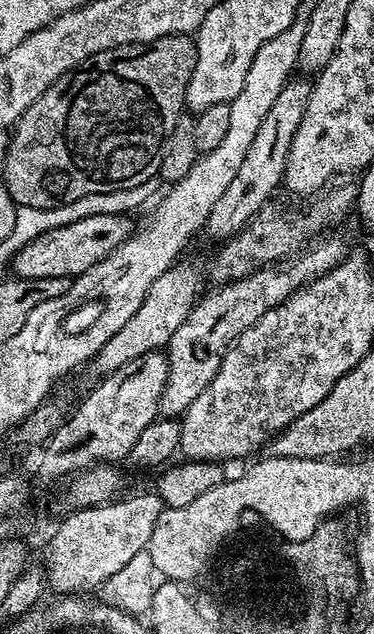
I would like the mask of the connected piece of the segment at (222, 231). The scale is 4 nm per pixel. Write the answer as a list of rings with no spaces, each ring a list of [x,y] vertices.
[[[291,80],[286,87],[276,96],[276,104],[264,116],[260,128],[256,131],[256,137],[252,140],[248,152],[244,155],[244,161],[240,163],[240,169],[232,184],[216,200],[212,212],[208,212],[208,220],[204,227],[205,233],[210,233],[217,240],[231,238],[238,234],[260,212],[260,208],[275,197],[274,189],[283,185],[286,177],[286,161],[288,160],[288,148],[292,148],[292,138],[296,136],[296,128],[300,128],[300,120],[304,120],[304,108],[308,104],[311,83]]]

